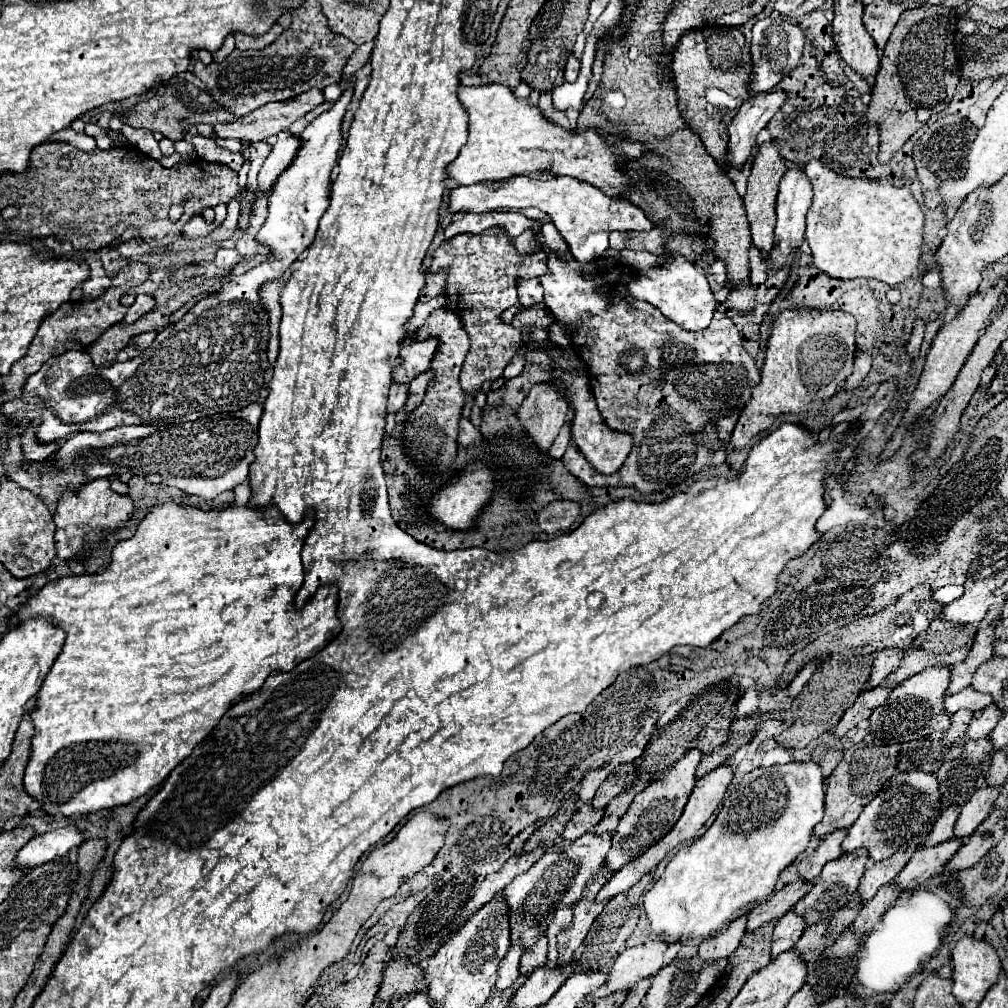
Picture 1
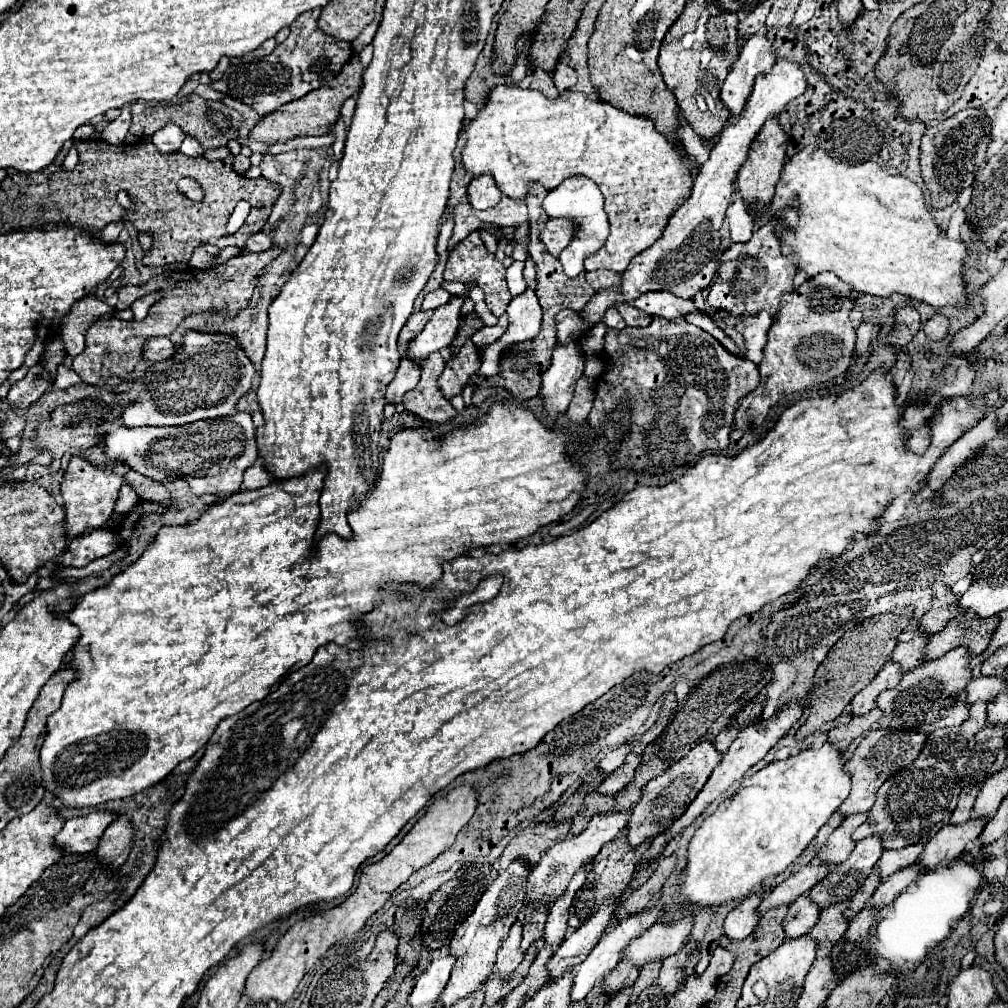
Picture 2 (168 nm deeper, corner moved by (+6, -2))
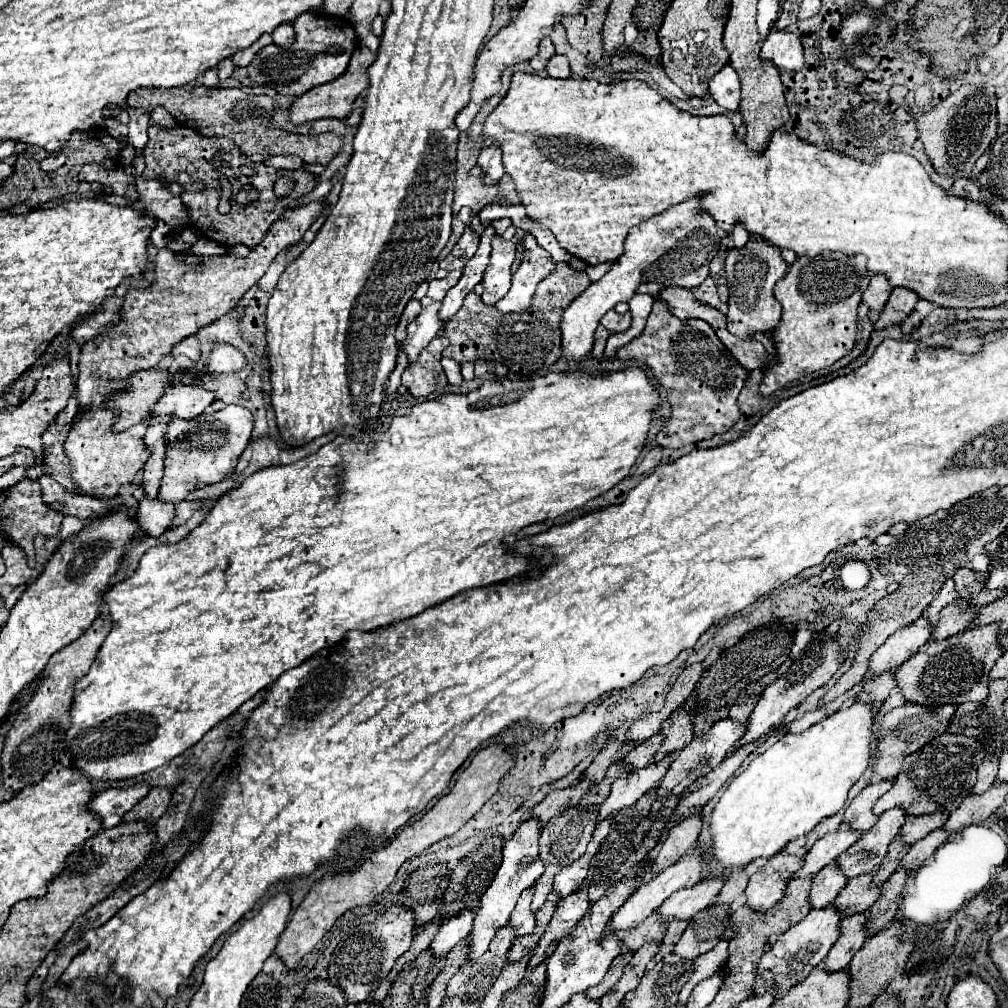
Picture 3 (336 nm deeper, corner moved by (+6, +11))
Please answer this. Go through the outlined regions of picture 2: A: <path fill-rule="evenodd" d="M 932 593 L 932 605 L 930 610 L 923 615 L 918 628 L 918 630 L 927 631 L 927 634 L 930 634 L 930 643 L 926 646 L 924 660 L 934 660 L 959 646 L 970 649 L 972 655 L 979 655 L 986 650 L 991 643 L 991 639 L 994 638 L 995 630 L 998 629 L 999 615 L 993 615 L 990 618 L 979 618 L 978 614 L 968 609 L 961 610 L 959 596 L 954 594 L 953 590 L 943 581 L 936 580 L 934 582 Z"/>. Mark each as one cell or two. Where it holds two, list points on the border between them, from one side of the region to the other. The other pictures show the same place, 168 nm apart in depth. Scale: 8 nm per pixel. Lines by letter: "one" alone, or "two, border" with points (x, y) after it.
A: two, border (965, 610), (953, 621), (949, 621), (937, 633), (930, 636)

